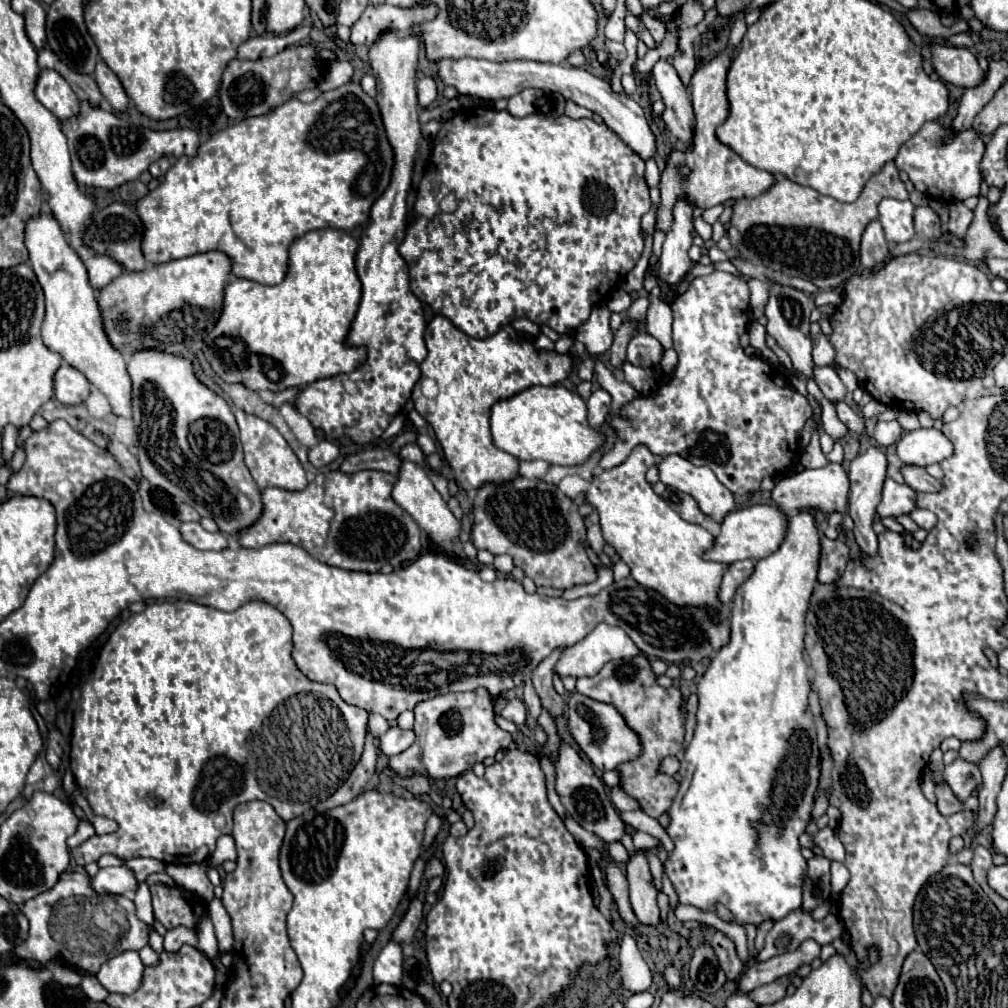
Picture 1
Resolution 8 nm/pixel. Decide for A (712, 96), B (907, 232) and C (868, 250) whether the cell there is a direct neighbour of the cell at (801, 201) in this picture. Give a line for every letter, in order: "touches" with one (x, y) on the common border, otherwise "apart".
A: touches (760, 194)
B: touches (886, 198)
C: touches (860, 242)

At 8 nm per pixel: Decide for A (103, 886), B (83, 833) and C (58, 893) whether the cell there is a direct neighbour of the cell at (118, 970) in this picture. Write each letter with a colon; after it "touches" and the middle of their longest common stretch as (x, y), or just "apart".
A: apart
B: apart
C: touches (115, 956)

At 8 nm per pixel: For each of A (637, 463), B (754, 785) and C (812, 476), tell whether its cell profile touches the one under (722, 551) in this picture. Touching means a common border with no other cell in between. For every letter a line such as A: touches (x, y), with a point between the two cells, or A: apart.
A: touches (711, 548)
B: touches (780, 544)
C: touches (781, 509)

